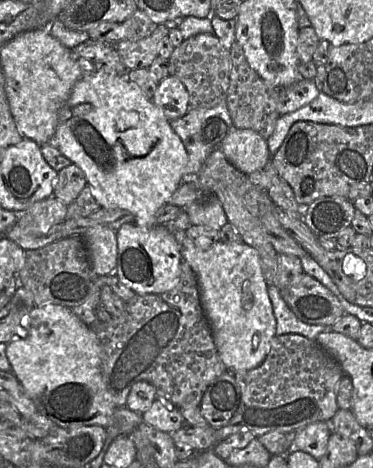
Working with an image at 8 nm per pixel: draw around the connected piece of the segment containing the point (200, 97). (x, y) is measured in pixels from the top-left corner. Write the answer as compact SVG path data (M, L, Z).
M197 34L184 40L169 58L169 73L177 77L185 86L189 95L190 108L213 108L226 102L230 84L231 59L229 50L225 49L219 39L213 34Z

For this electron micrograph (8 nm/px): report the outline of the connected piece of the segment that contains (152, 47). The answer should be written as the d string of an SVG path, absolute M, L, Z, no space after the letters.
M160 24L150 36L137 41L120 41L115 45L115 49L127 70L148 69L155 58L159 56L159 43L168 36L168 33L167 26Z

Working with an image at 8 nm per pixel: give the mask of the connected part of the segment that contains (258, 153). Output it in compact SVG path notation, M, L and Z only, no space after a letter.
M232 127L219 148L239 171L247 175L263 171L271 160L267 140L250 129Z

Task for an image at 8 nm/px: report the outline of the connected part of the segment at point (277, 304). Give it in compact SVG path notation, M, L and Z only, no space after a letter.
M269 285L267 292L276 319L276 335L299 334L316 340L321 332L332 331L329 326L312 325L301 321L288 307L275 285Z

